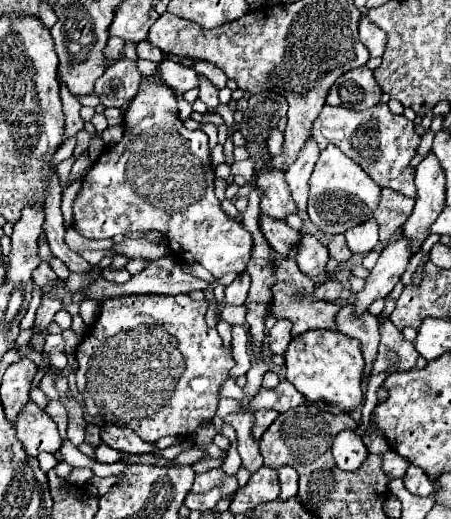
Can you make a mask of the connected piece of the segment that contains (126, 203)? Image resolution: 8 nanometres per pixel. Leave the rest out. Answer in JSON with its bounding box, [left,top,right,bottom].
[74,73,252,279]

